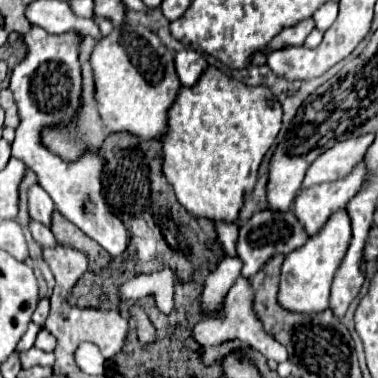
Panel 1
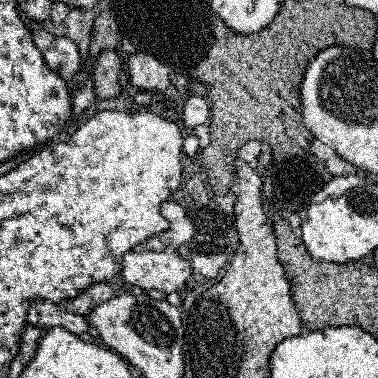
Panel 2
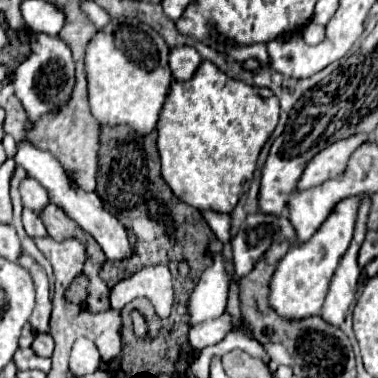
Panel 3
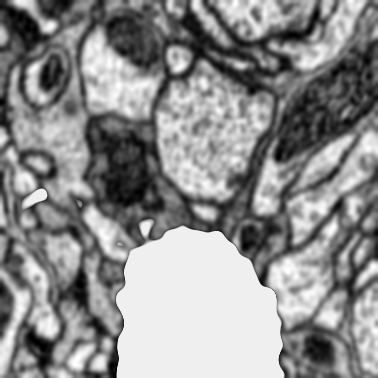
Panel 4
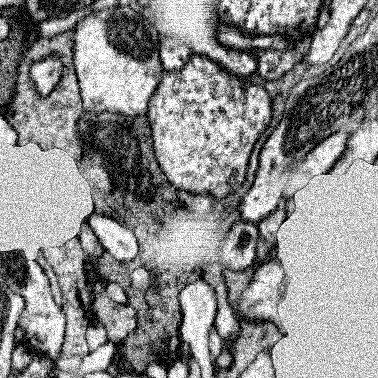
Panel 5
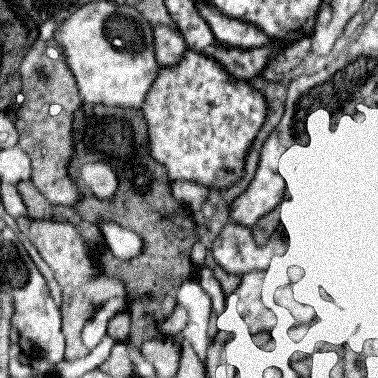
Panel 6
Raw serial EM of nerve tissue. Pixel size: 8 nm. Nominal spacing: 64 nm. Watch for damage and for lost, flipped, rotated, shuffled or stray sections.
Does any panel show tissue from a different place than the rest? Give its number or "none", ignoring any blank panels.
2

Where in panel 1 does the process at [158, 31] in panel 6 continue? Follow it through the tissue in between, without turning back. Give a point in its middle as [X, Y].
[190, 67]

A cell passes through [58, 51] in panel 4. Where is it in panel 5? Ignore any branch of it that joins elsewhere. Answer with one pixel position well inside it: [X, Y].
[46, 75]

